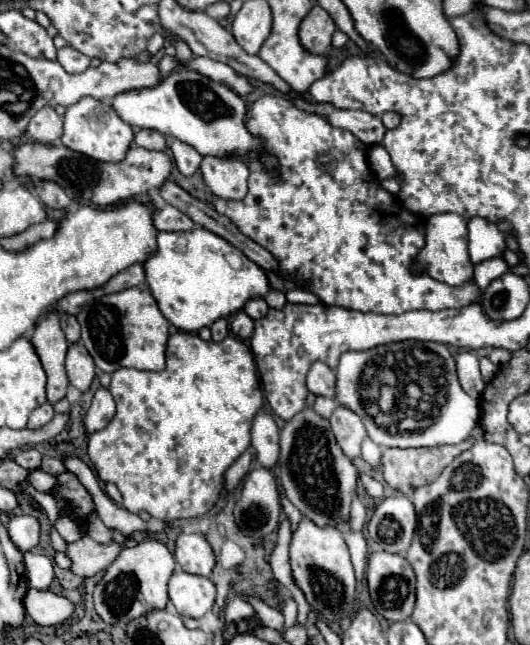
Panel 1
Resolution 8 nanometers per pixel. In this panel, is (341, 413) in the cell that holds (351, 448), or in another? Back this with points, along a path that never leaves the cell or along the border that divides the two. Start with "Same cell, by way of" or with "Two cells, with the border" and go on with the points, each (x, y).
Same cell, by way of (349, 431)

